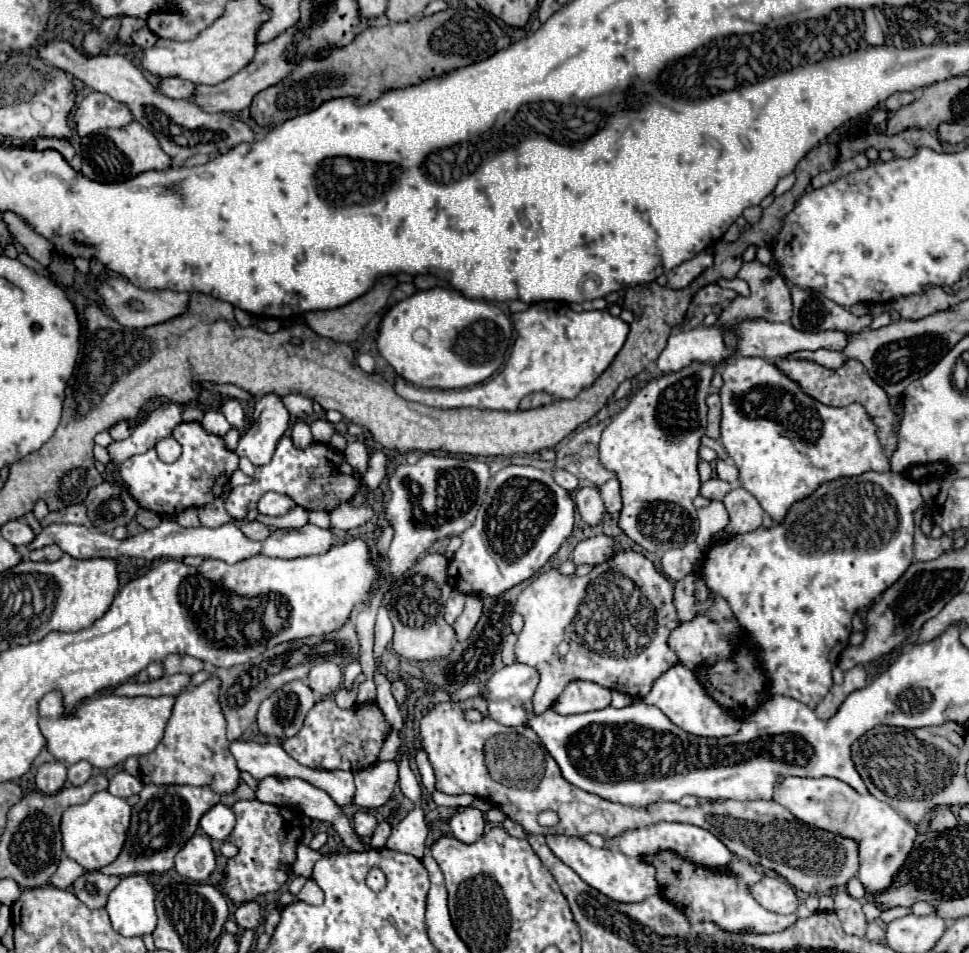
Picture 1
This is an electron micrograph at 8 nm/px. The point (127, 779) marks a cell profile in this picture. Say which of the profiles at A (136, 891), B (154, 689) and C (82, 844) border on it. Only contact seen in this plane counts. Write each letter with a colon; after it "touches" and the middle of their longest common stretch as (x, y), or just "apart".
A: apart
B: apart
C: touches (115, 795)

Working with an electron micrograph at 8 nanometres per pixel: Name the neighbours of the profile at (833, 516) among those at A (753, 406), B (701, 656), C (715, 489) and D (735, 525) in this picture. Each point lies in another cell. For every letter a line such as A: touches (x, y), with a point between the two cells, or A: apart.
A: touches (824, 483)
B: touches (731, 610)
C: apart
D: touches (747, 532)

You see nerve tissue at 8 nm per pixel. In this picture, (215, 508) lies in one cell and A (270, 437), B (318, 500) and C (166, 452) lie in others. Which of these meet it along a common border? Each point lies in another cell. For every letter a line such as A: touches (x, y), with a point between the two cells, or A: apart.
A: apart
B: touches (227, 511)
C: apart

